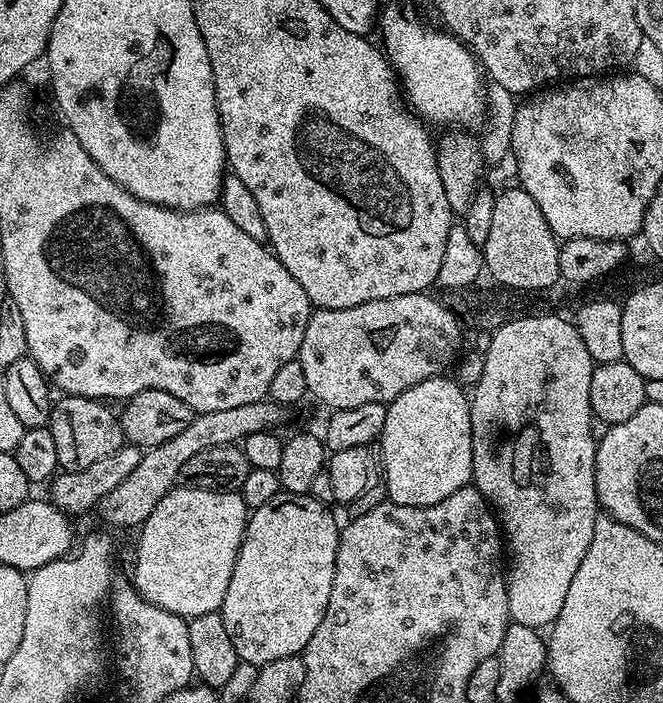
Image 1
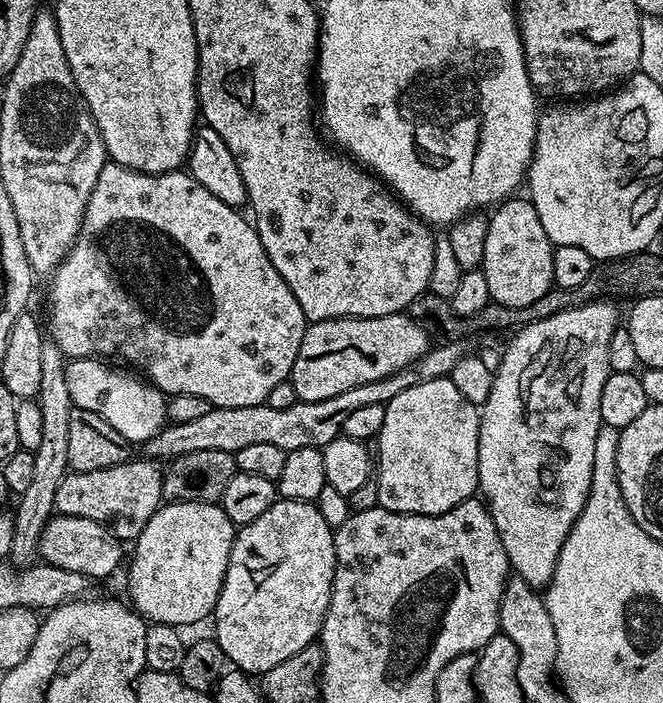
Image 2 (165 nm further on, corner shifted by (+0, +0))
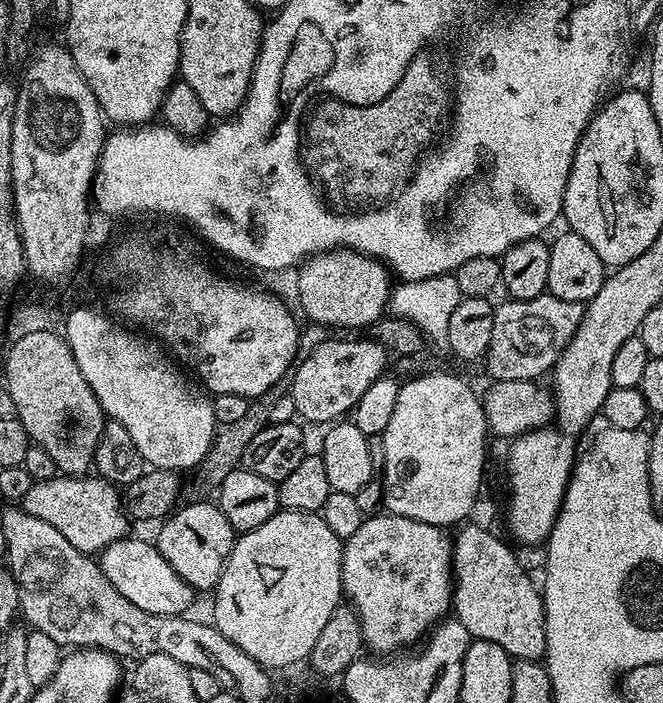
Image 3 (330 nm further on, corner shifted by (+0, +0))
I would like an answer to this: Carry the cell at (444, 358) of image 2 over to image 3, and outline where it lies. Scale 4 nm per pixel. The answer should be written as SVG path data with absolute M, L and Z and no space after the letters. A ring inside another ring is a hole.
M545 294L529 300L505 299L505 304L497 307L493 314L493 333L486 355L489 377L493 381L504 379L522 379L539 381L540 375L551 373L558 358L566 350L566 346L574 338L578 326L584 321L584 304L566 302L562 298Z

